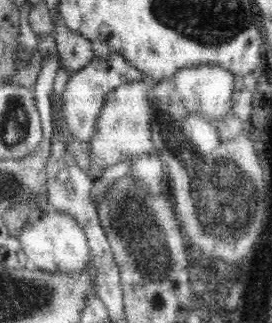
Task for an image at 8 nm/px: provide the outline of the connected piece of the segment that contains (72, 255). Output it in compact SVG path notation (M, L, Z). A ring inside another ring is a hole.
M51 206L33 223L30 220L30 223L24 225L17 232L17 239L29 264L44 271L62 271L68 275L77 275L83 273L92 261L92 253L82 227L76 223L74 217Z

